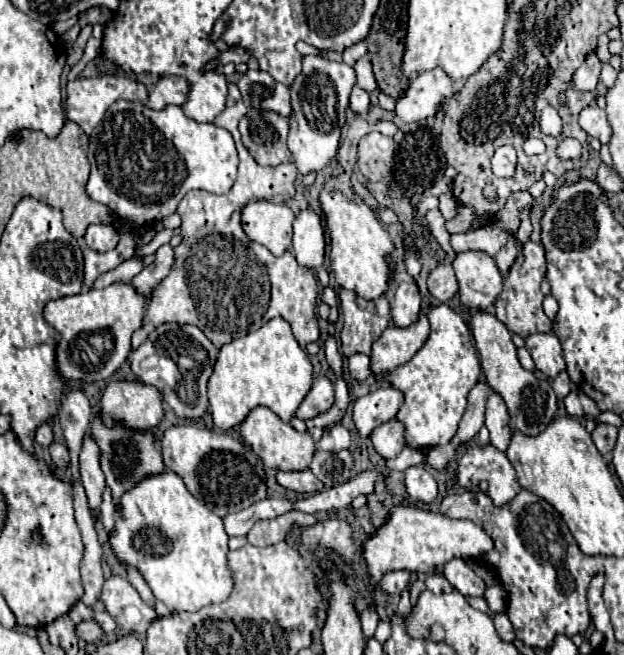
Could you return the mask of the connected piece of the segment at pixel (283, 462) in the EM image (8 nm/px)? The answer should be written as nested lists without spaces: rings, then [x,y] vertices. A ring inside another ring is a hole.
[[[265,406],[255,408],[245,422],[239,426],[239,432],[243,436],[243,442],[253,448],[253,452],[263,460],[267,468],[279,468],[285,472],[297,472],[297,470],[307,470],[317,448],[309,432],[297,432],[291,424],[283,422],[275,412],[271,412]]]

